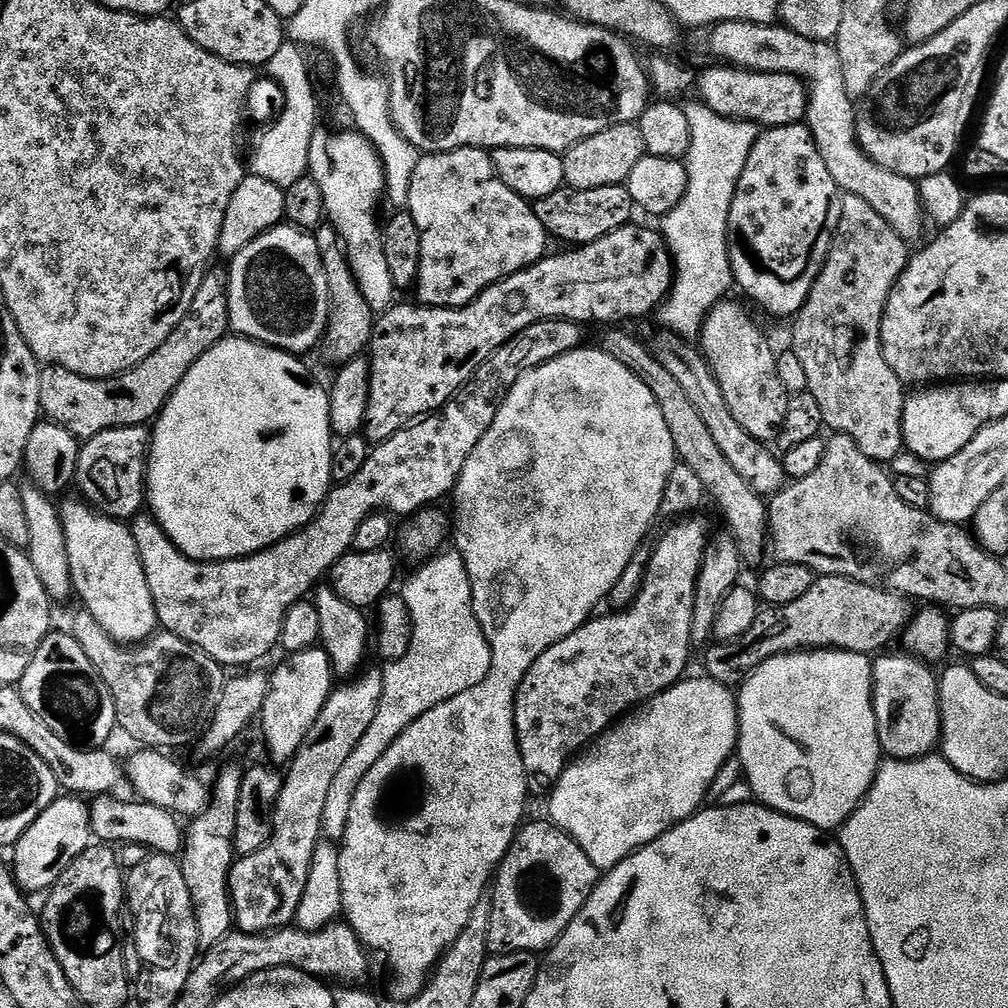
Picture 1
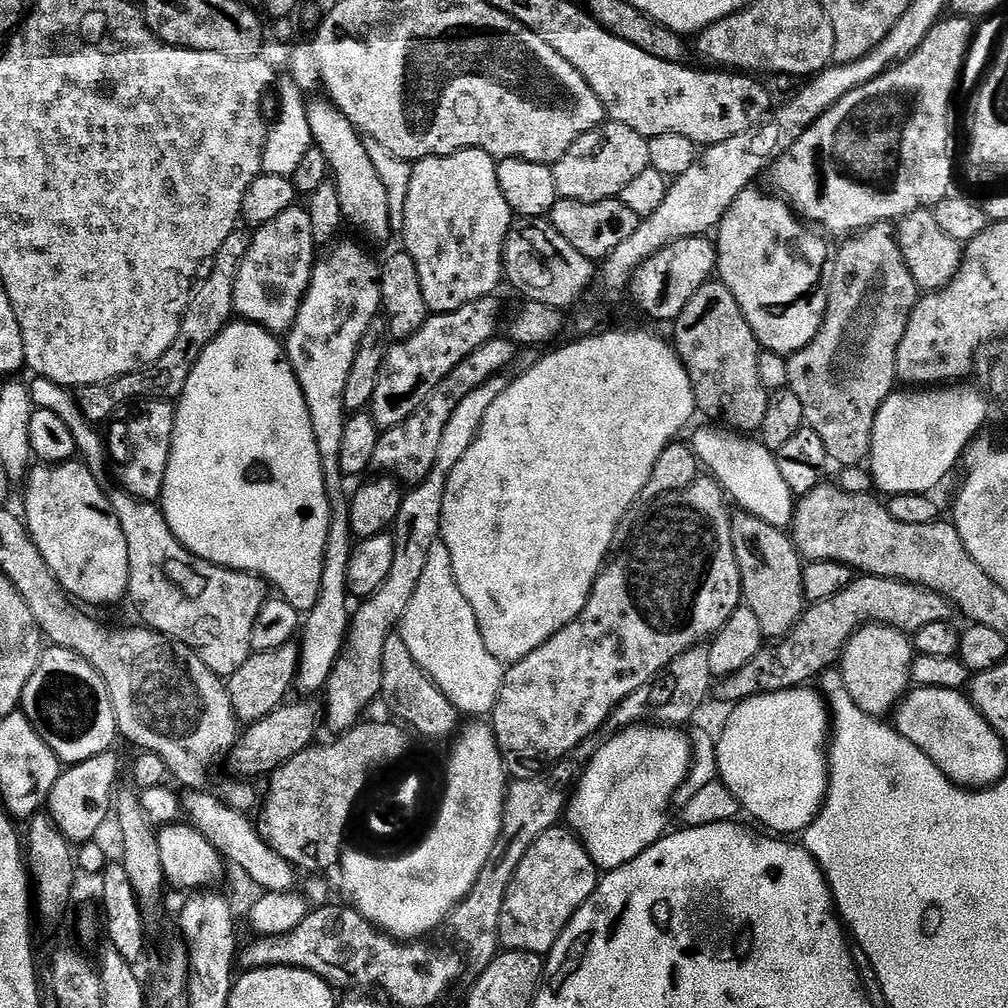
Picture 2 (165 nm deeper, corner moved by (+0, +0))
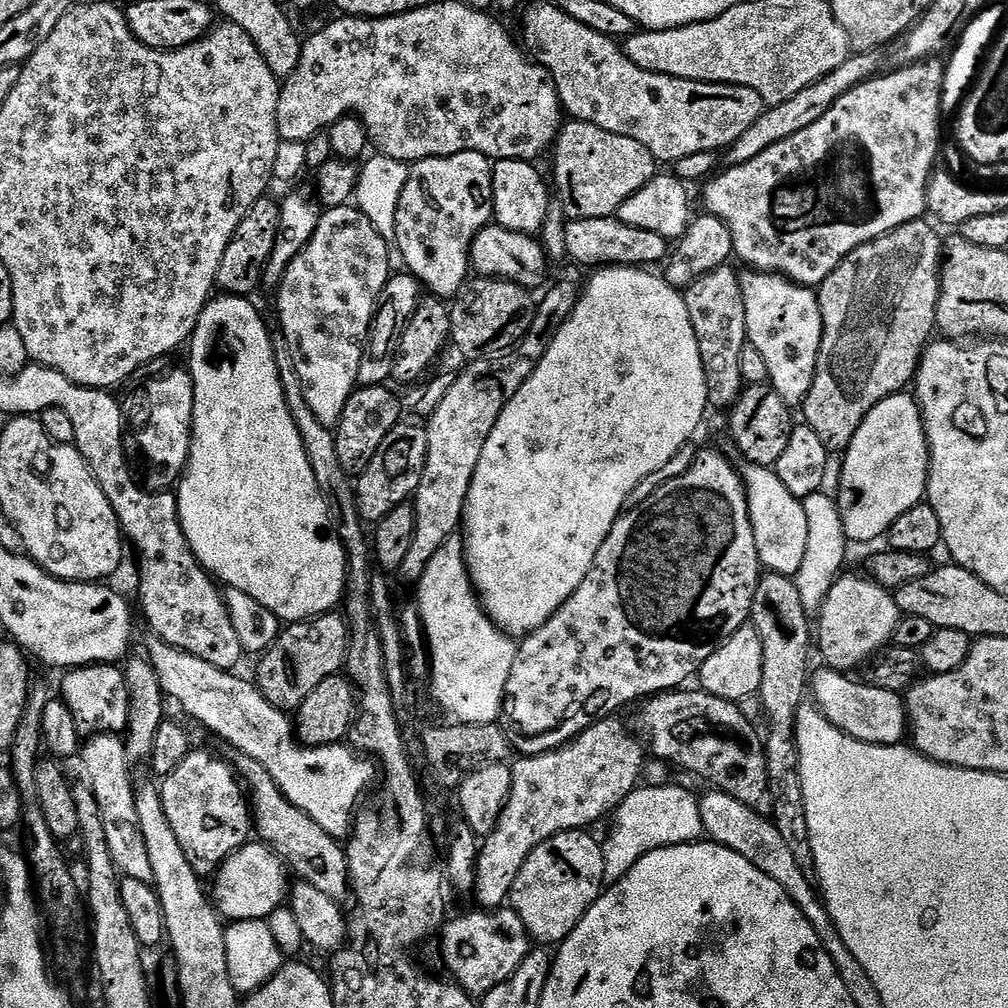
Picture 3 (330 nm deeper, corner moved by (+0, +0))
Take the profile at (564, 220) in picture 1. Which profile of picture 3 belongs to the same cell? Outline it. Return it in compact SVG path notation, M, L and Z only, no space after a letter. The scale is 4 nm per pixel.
M616 216L606 218L582 218L566 223L566 256L576 264L595 266L656 266L663 265L670 255L670 242L654 230L638 230L638 226L626 226Z

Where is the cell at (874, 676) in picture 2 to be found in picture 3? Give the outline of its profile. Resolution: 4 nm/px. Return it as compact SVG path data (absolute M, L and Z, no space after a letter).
M864 574L846 575L836 577L818 615L818 648L820 644L823 663L843 674L851 673L851 668L866 663L868 659L871 661L877 655L875 652L891 641L902 615L900 607L896 605L896 597L889 589Z

